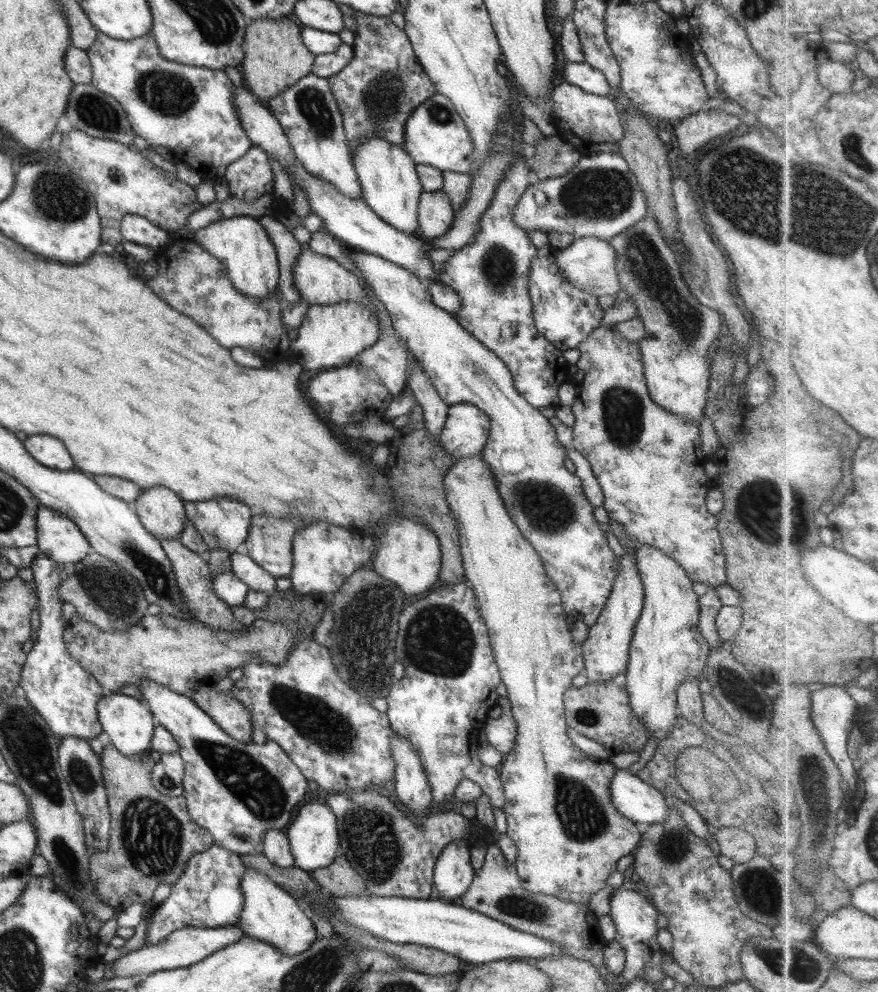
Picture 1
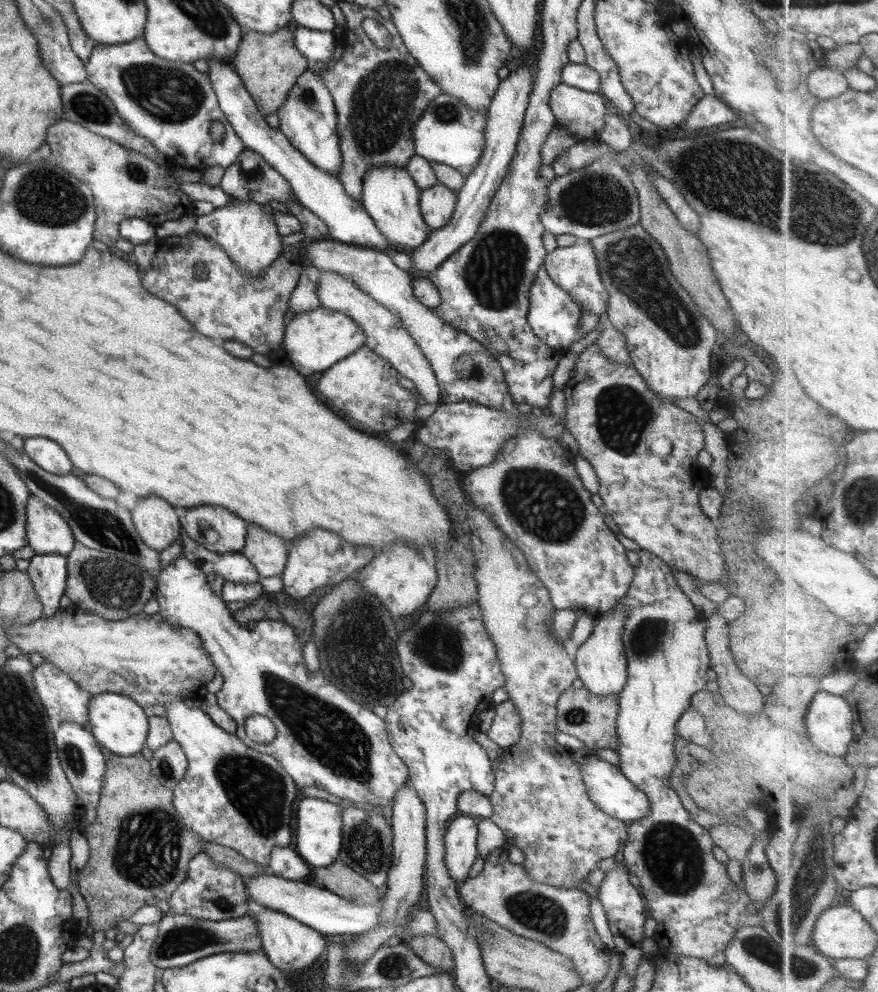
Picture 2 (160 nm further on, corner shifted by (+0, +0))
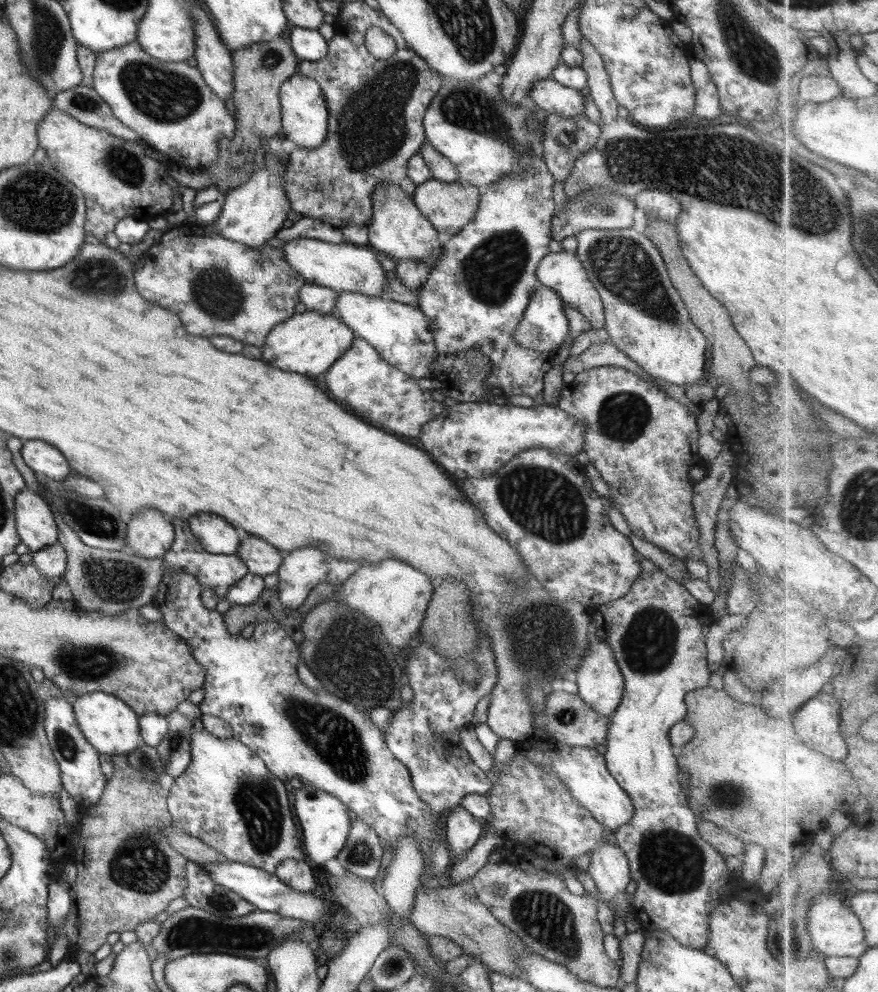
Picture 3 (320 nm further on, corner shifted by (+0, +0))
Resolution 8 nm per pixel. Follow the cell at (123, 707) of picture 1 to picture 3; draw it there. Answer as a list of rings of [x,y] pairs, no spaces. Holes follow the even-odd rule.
[[[89,692],[77,696],[73,703],[74,716],[84,738],[99,752],[108,755],[126,755],[141,741],[139,718],[122,699],[104,692]]]

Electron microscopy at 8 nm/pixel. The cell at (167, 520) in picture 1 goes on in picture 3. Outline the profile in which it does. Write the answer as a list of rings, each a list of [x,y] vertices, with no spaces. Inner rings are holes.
[[[145,508],[127,522],[125,548],[132,555],[161,558],[170,550],[174,537],[171,520],[159,510]]]

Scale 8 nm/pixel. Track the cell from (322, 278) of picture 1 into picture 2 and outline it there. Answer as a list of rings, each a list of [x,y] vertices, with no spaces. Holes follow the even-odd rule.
[[[321,272],[317,286],[317,293],[321,306],[330,310],[337,310],[349,316],[366,335],[366,346],[378,357],[384,358],[390,367],[404,378],[409,378],[416,385],[414,393],[417,398],[423,398],[426,404],[441,404],[441,391],[436,375],[422,353],[412,335],[399,318],[384,305],[378,304],[371,296],[362,292],[352,281],[338,276],[334,272]]]

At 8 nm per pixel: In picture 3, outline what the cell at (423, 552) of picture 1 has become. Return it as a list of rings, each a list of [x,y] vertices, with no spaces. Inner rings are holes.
[[[388,558],[374,566],[362,565],[352,576],[337,586],[334,597],[352,611],[364,614],[382,628],[384,640],[396,648],[406,648],[410,640],[417,640],[419,628],[428,609],[435,586],[426,574],[416,568]]]

